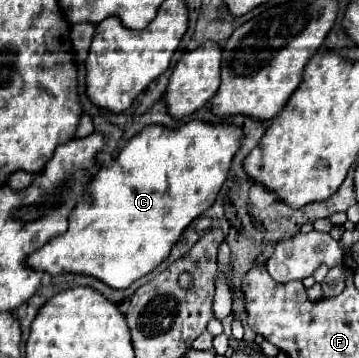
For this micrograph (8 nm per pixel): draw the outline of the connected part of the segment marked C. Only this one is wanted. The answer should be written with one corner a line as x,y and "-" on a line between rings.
191,120
179,128
167,128
151,124
143,128
129,144
119,152
111,166
101,168
89,184
89,200
81,200
69,216
69,228
65,234
55,236
35,254
29,254
27,264
35,270
43,270
51,276
77,272
99,278
111,288
129,288
135,280
155,270
177,244
183,230
199,218
215,202
223,182
227,180
233,156
243,144
243,128
235,124
211,124
203,120

